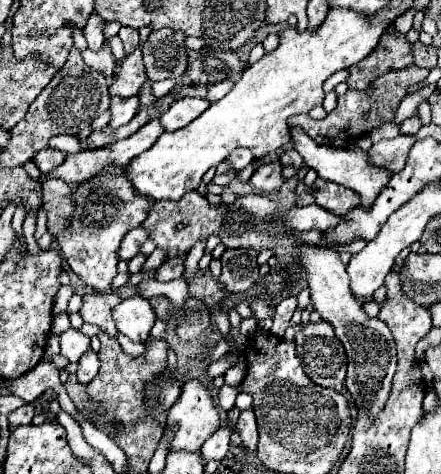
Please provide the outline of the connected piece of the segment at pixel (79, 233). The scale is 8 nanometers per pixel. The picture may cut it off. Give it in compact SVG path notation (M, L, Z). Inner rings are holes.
M106 169L104 173L96 175L90 181L84 181L74 195L76 201L76 211L70 219L72 229L64 231L58 235L58 245L64 253L66 263L70 269L82 279L82 283L98 293L110 291L110 283L116 275L116 265L118 265L118 247L122 237L134 229L140 227L144 217L148 215L152 207L152 199L138 195L130 181L124 177L122 169Z

